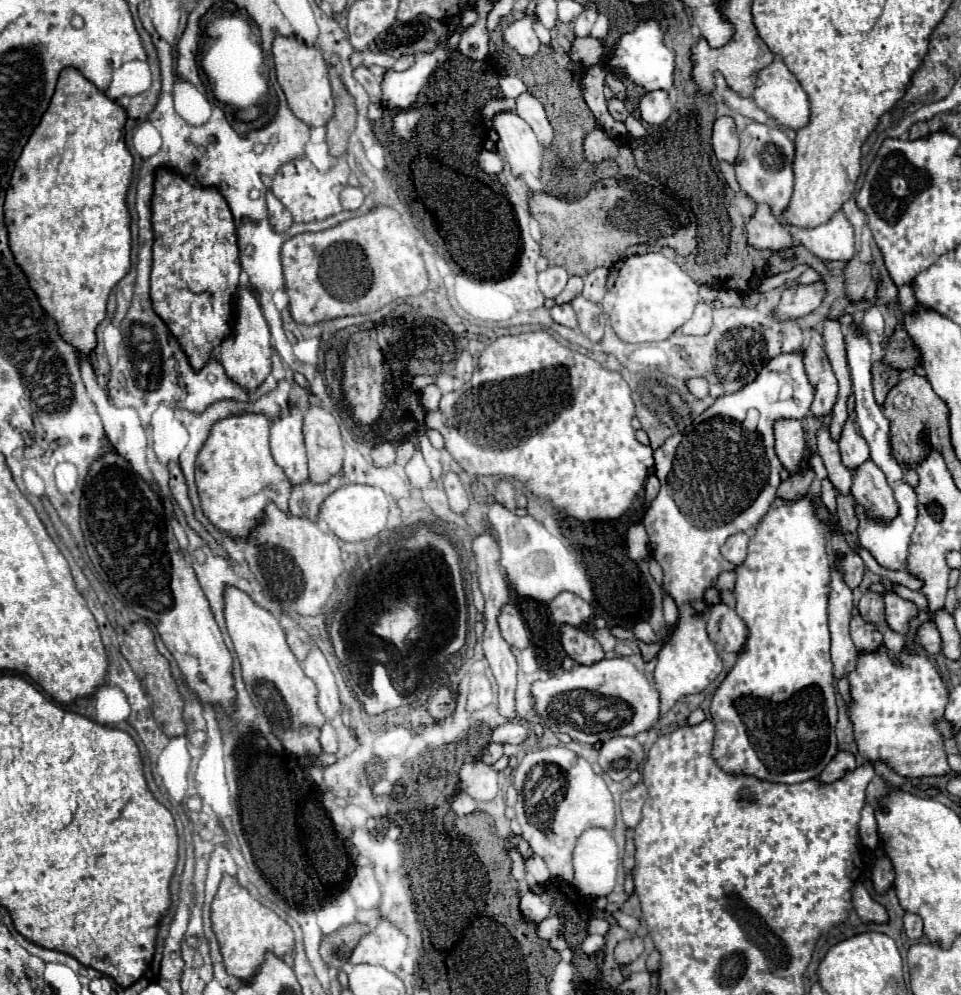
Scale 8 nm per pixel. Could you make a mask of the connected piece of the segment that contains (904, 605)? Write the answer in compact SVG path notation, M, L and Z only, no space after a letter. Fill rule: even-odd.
M888 592L884 594L884 608L886 608L888 626L898 634L906 634L910 628L910 620L918 616L918 608L912 600L904 600Z

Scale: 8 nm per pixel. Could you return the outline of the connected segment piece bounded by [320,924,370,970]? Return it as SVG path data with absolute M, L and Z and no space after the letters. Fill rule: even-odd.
M348 924L326 936L320 946L320 954L326 966L334 966L340 970L348 962L348 954L356 948L356 942L368 934L370 928L366 924Z

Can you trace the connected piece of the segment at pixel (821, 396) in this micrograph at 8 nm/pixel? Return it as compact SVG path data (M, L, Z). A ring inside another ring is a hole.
M812 330L810 346L804 348L804 364L810 382L814 384L816 398L812 402L812 414L814 418L822 418L832 414L832 406L838 400L838 382L830 368L830 362L822 348L822 336Z

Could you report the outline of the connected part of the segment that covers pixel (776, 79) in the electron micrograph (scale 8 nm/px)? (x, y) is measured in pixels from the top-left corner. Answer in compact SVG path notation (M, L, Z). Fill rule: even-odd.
M776 58L770 66L766 66L758 80L756 80L756 90L754 90L754 102L768 114L772 116L782 128L792 128L800 130L810 122L810 108L808 108L808 94L800 86L798 78L788 70L782 58Z

